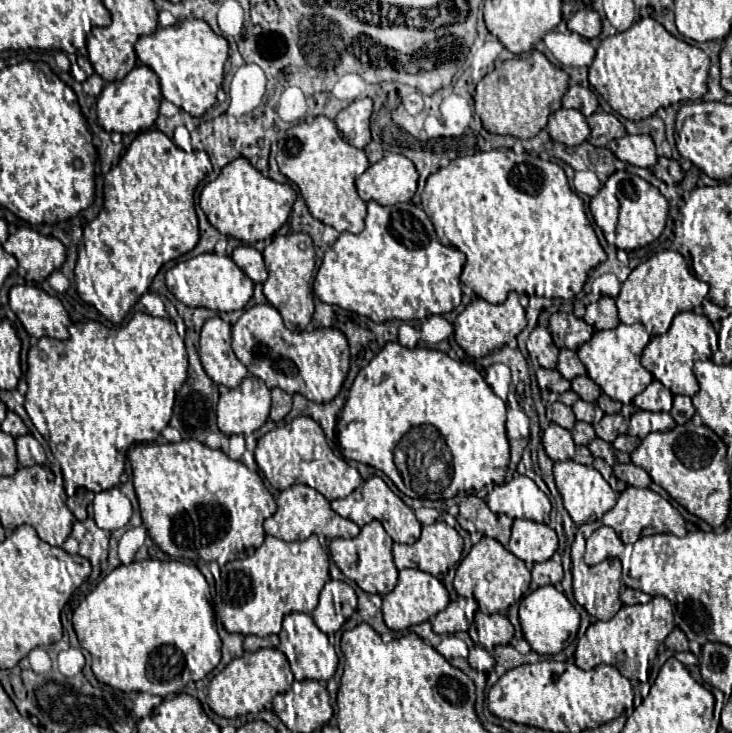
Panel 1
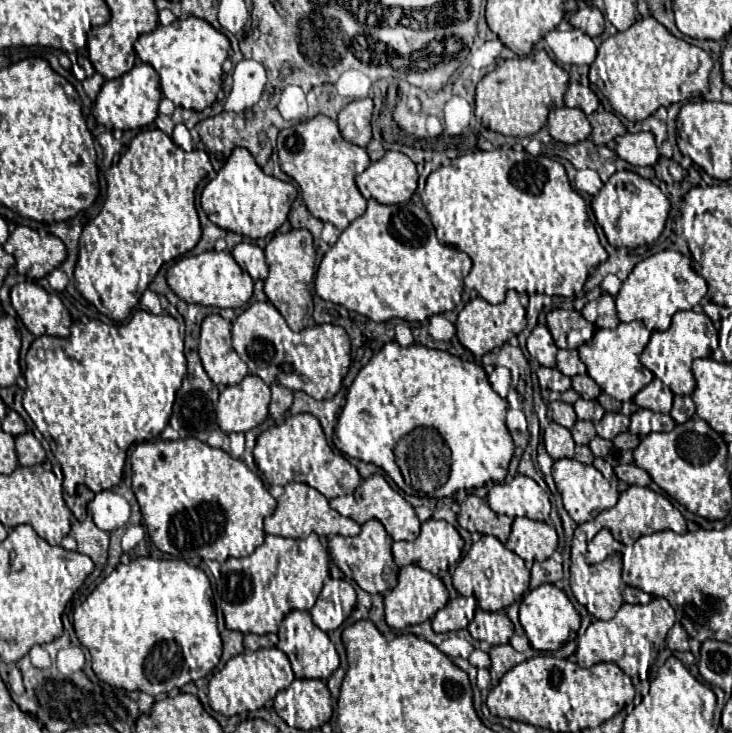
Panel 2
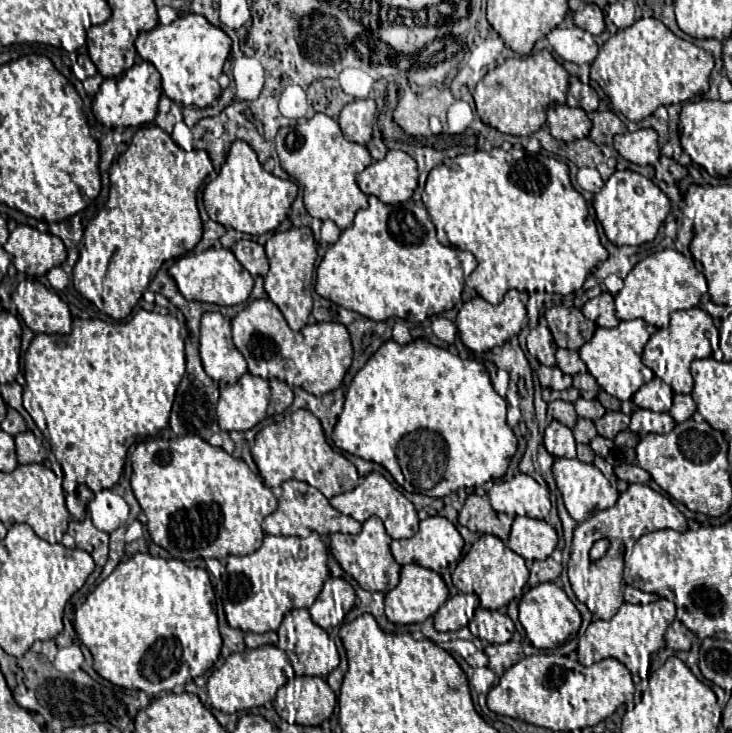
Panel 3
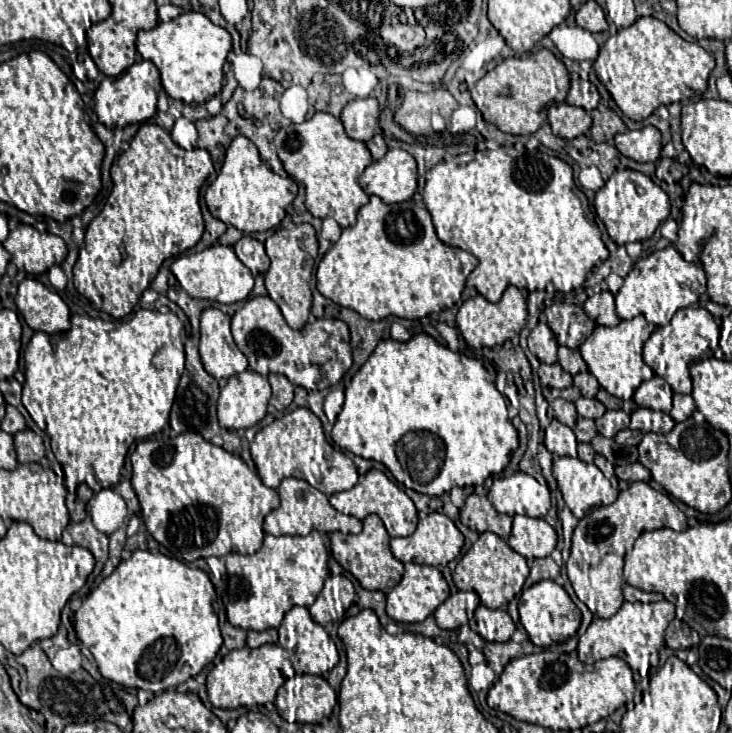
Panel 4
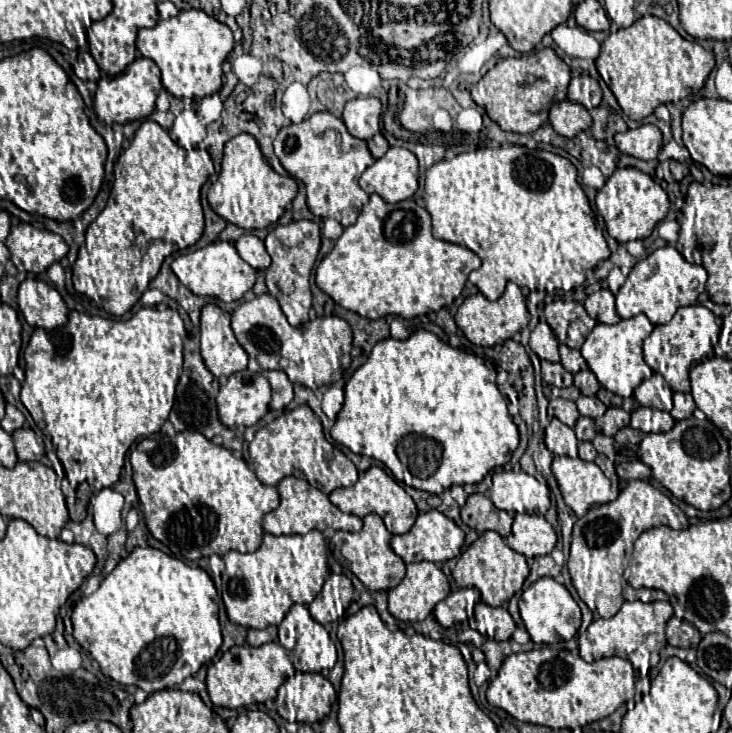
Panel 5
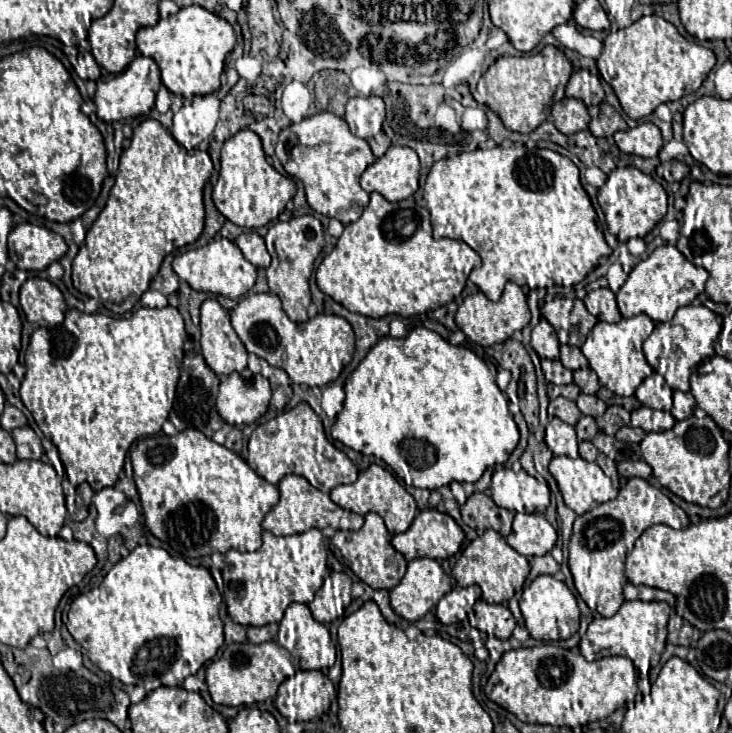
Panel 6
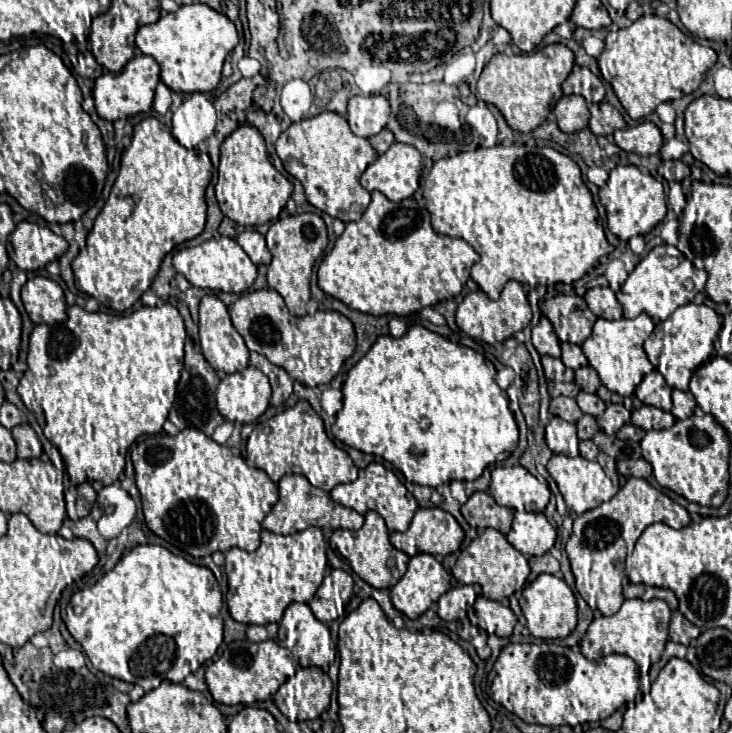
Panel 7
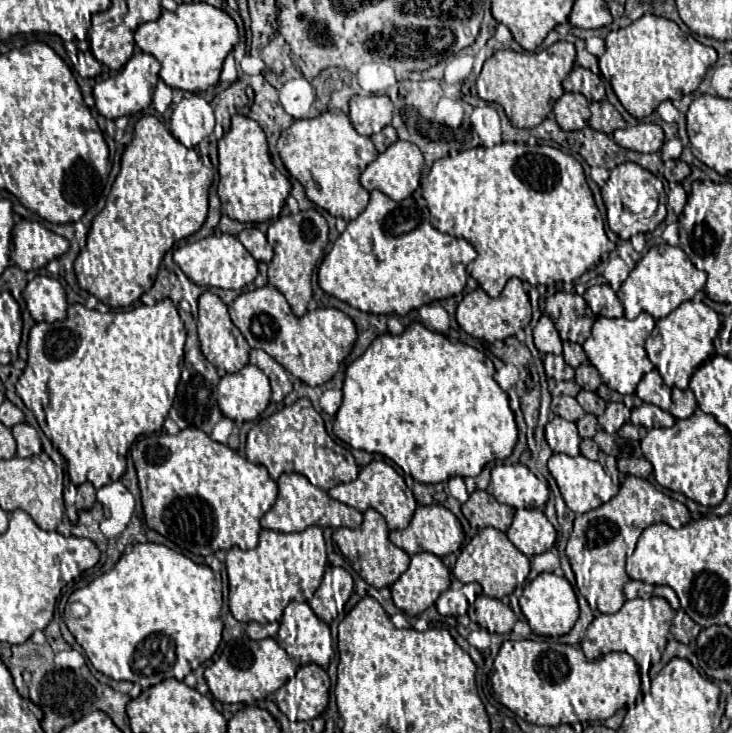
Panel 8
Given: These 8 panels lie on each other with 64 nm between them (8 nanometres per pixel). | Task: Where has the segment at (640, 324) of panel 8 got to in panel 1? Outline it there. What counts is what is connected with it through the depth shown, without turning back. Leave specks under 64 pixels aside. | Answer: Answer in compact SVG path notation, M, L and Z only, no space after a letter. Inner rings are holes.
M620 324L614 330L600 330L578 348L578 356L584 362L588 376L606 392L612 400L622 404L630 404L634 396L638 396L650 382L652 374L640 364L640 356L644 346L650 342L650 334L642 324Z

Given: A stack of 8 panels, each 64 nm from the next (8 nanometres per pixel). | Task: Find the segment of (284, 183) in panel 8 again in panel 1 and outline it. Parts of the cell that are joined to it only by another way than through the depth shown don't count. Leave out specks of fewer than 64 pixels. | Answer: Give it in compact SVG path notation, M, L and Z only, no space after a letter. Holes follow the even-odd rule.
M240 156L232 160L232 164L226 164L216 180L204 186L200 196L200 208L208 216L210 224L222 234L234 236L246 244L254 244L258 240L274 236L282 228L292 212L294 200L296 190L290 184L280 184L272 178L262 176L256 168L252 168L248 160Z

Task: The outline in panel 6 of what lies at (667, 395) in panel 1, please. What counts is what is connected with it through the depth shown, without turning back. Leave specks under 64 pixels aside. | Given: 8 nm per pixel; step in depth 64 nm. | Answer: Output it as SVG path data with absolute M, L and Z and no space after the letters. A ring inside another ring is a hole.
M654 372L648 376L634 394L644 406L654 410L670 410L672 408L672 388L666 384L666 380Z

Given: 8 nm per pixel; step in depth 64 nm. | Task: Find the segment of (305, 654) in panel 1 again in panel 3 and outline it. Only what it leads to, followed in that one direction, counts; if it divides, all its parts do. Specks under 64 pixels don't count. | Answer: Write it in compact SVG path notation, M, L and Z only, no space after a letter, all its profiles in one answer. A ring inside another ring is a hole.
M294 608L284 616L277 630L277 646L284 650L297 676L320 676L326 678L338 666L338 650L326 630L312 622L306 608Z

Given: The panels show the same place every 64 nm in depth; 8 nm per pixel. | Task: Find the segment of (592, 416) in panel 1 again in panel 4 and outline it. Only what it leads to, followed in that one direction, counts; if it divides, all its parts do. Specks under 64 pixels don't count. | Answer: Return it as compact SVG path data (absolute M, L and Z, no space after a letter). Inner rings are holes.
M578 398L576 402L576 410L578 410L578 414L582 416L582 418L592 418L592 420L596 420L596 418L600 418L604 412L606 412L606 408L604 408L604 404L602 402L598 402L596 398Z

